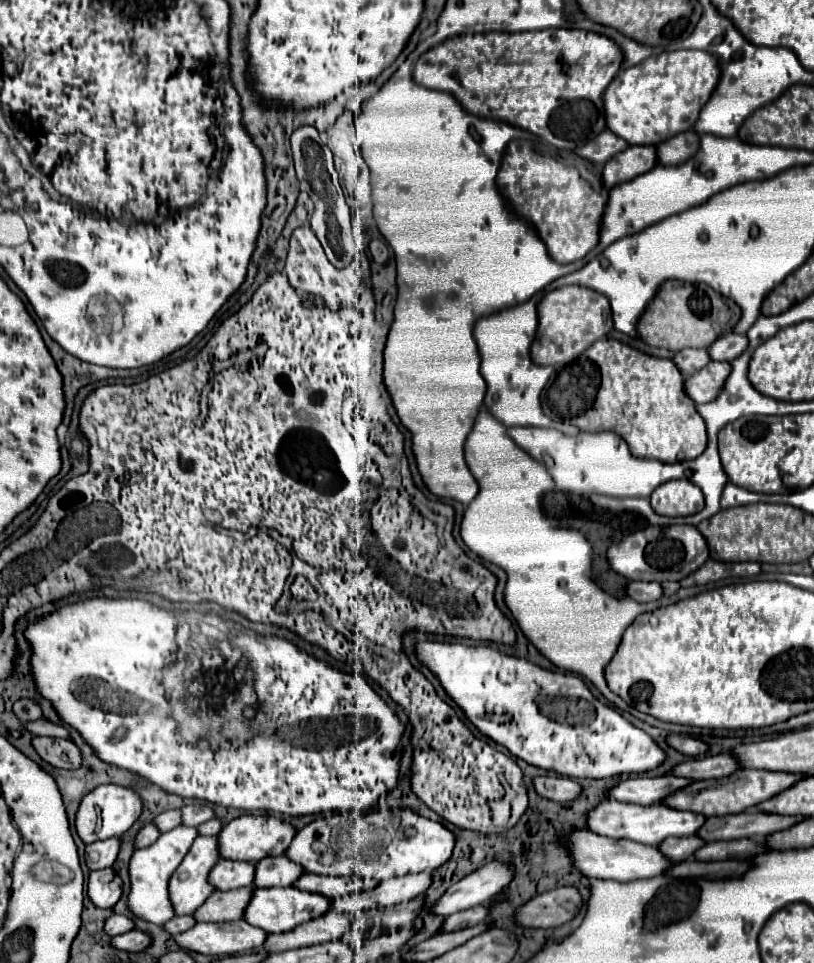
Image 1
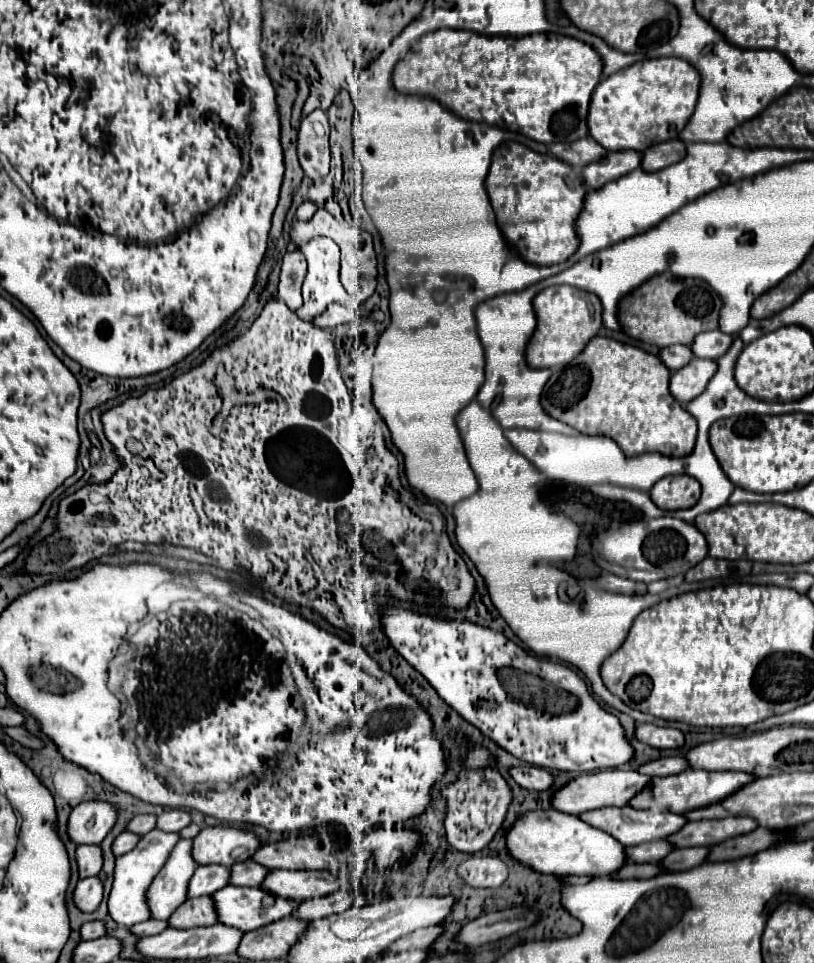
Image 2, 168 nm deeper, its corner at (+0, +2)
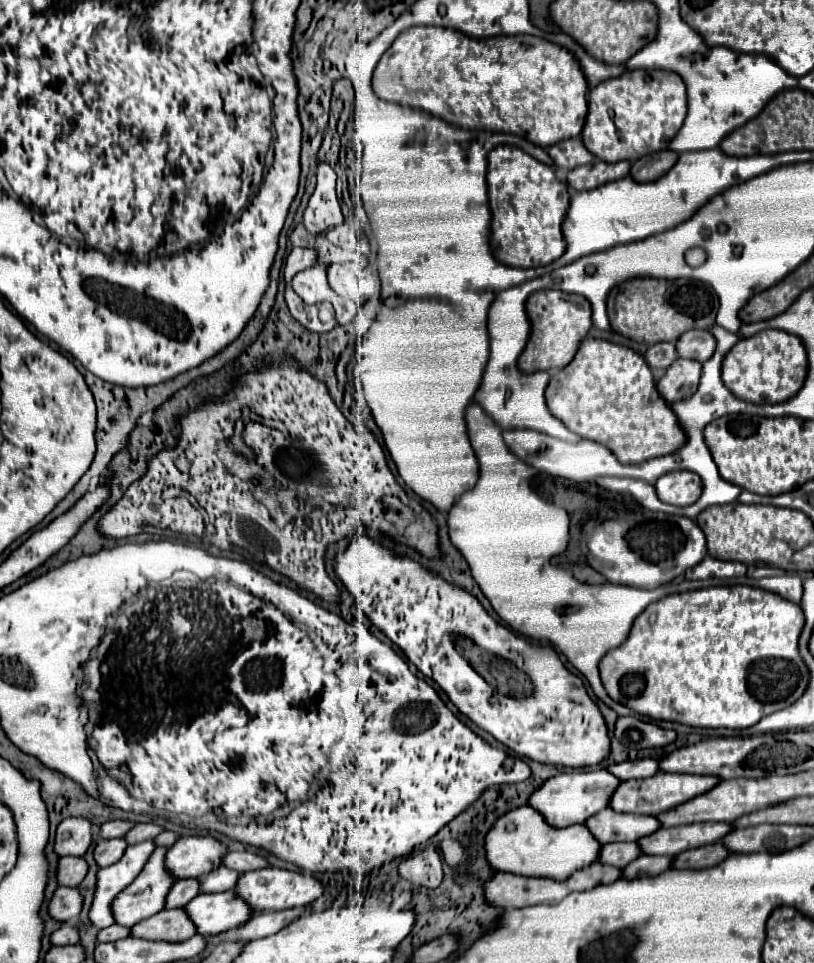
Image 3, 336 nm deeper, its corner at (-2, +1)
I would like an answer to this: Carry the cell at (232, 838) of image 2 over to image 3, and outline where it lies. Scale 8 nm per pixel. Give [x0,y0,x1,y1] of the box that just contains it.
[165,836,225,880]

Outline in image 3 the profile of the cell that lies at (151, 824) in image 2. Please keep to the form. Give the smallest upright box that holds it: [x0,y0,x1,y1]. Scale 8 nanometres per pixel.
[97,820,133,840]

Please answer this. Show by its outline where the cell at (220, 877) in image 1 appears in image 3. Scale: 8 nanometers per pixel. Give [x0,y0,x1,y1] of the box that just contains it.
[165,880,199,908]

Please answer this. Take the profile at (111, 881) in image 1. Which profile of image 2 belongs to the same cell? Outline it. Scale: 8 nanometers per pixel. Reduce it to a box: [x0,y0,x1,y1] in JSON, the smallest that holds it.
[73,877,103,911]

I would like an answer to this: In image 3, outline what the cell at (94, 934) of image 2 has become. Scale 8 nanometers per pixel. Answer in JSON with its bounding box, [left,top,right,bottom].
[49,924,79,946]

